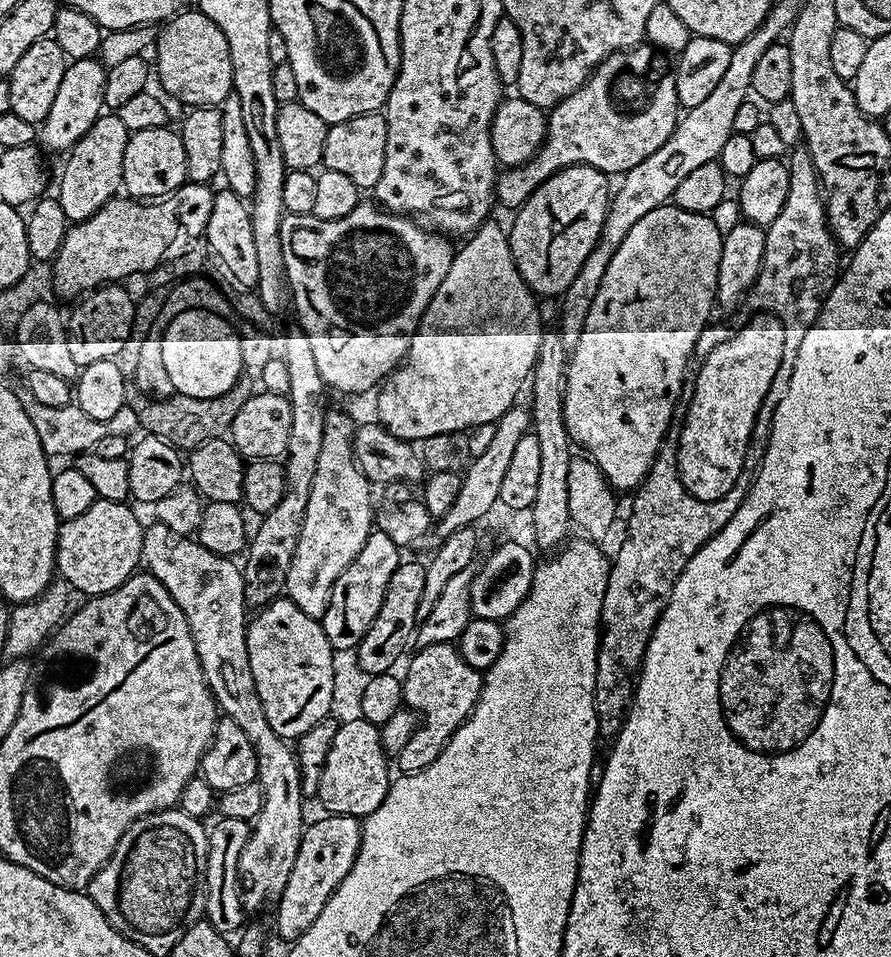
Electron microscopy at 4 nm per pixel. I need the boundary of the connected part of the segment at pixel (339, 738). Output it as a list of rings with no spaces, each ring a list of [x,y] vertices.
[[[365,719],[340,723],[334,742],[330,742],[322,782],[318,786],[318,803],[324,807],[323,811],[333,816],[363,818],[378,810],[388,793],[388,764],[390,768],[390,757],[384,751],[377,725]]]

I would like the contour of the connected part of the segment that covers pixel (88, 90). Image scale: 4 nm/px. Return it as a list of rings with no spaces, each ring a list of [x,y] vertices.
[[[99,59],[74,60],[65,67],[62,86],[58,86],[58,95],[54,97],[54,106],[50,106],[50,114],[38,128],[39,143],[49,153],[67,153],[80,141],[82,134],[86,134],[86,130],[94,126],[96,119],[105,111],[105,82],[106,69]]]

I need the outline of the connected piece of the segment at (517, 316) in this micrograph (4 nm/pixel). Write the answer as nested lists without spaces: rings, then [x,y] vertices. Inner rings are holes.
[[[485,222],[455,249],[450,270],[442,286],[430,298],[430,306],[412,335],[406,363],[379,385],[375,419],[394,438],[409,442],[465,432],[484,424],[495,424],[505,410],[517,403],[520,387],[529,383],[538,358],[542,335],[537,297],[517,270],[508,245],[508,233],[502,227]]]

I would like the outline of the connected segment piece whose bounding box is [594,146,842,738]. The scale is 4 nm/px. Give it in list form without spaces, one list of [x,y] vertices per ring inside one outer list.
[[[803,146],[797,148],[790,159],[792,177],[786,206],[782,206],[782,214],[778,214],[778,218],[767,225],[764,233],[766,250],[762,254],[760,273],[756,285],[746,297],[746,304],[756,308],[752,310],[778,317],[786,330],[780,372],[774,374],[774,382],[770,382],[770,390],[766,390],[766,398],[762,398],[762,406],[758,406],[758,418],[754,418],[754,430],[746,446],[746,458],[742,458],[742,474],[738,474],[738,482],[730,494],[714,502],[695,500],[680,481],[676,469],[676,440],[672,438],[665,439],[646,478],[631,493],[632,513],[626,516],[628,533],[624,540],[619,541],[616,560],[614,556],[614,563],[609,567],[600,615],[594,702],[600,736],[604,738],[615,738],[624,725],[634,691],[630,681],[640,671],[646,646],[662,614],[664,601],[672,593],[674,582],[682,574],[686,562],[690,562],[690,558],[694,558],[694,554],[698,554],[698,550],[706,546],[714,534],[722,532],[730,518],[734,518],[734,510],[742,506],[750,486],[756,481],[756,472],[760,469],[768,445],[774,410],[790,386],[794,362],[798,358],[798,346],[802,346],[802,338],[806,338],[810,326],[814,326],[842,271],[842,252],[828,228],[822,185],[816,175],[816,167],[808,149]]]

